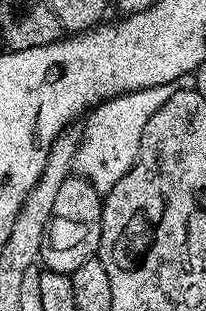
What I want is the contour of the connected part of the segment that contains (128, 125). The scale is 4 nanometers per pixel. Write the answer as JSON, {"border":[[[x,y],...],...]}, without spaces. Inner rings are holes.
{"border":[[[171,82],[158,84],[135,90],[129,94],[119,94],[116,98],[107,99],[95,107],[87,115],[88,123],[82,129],[80,146],[76,149],[74,170],[81,178],[85,178],[100,195],[110,192],[114,184],[130,170],[136,162],[138,148],[142,142],[142,131],[150,116],[174,96],[177,87]]]}

